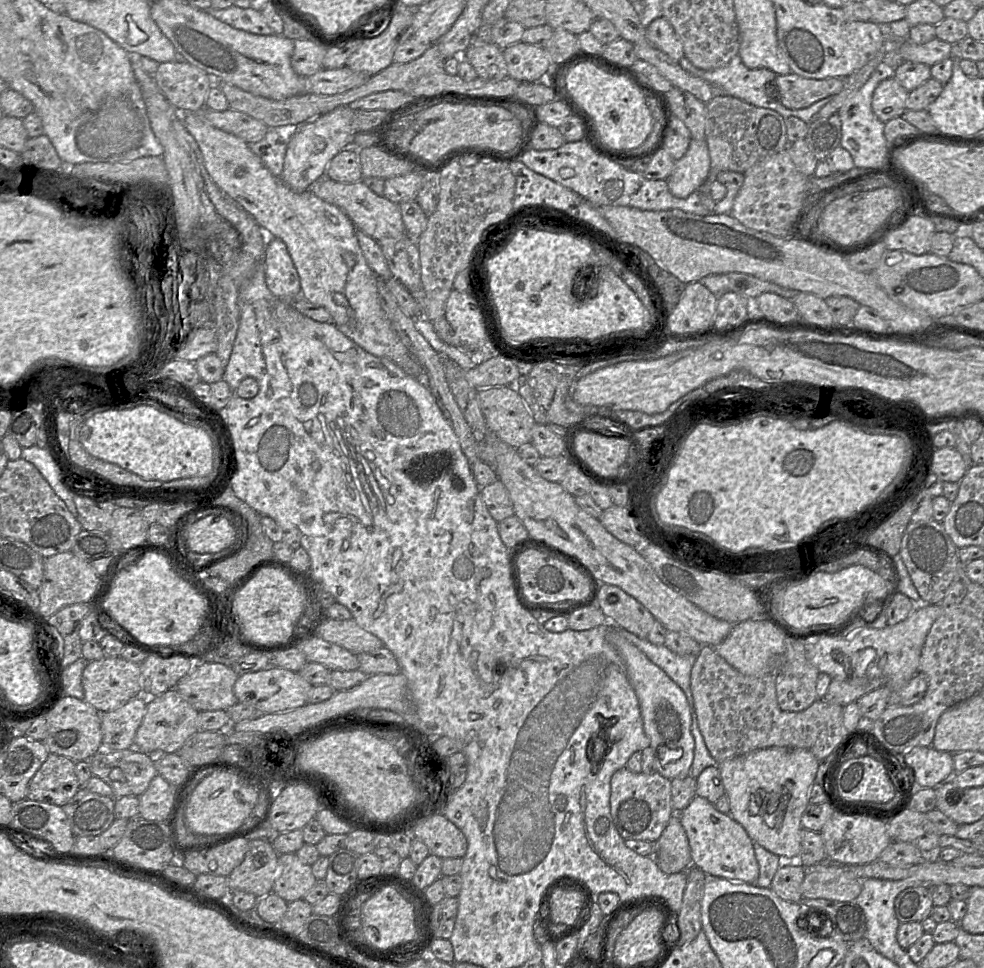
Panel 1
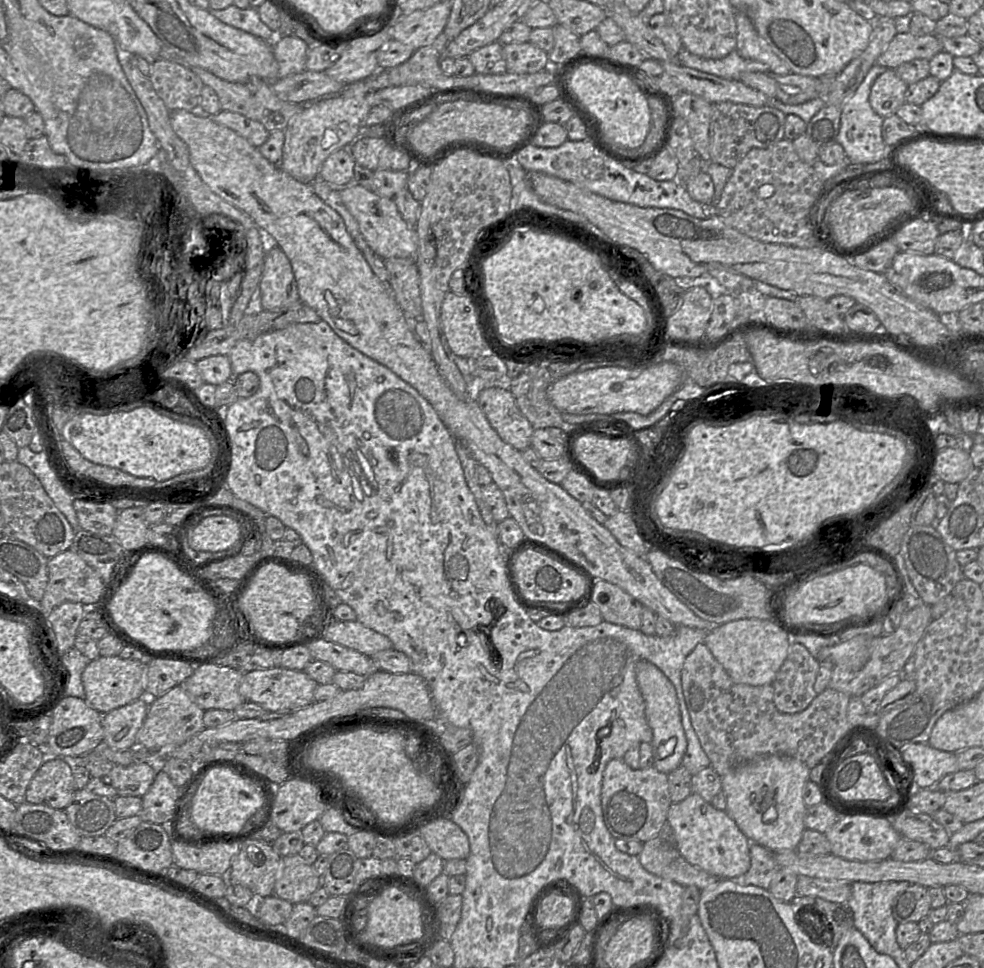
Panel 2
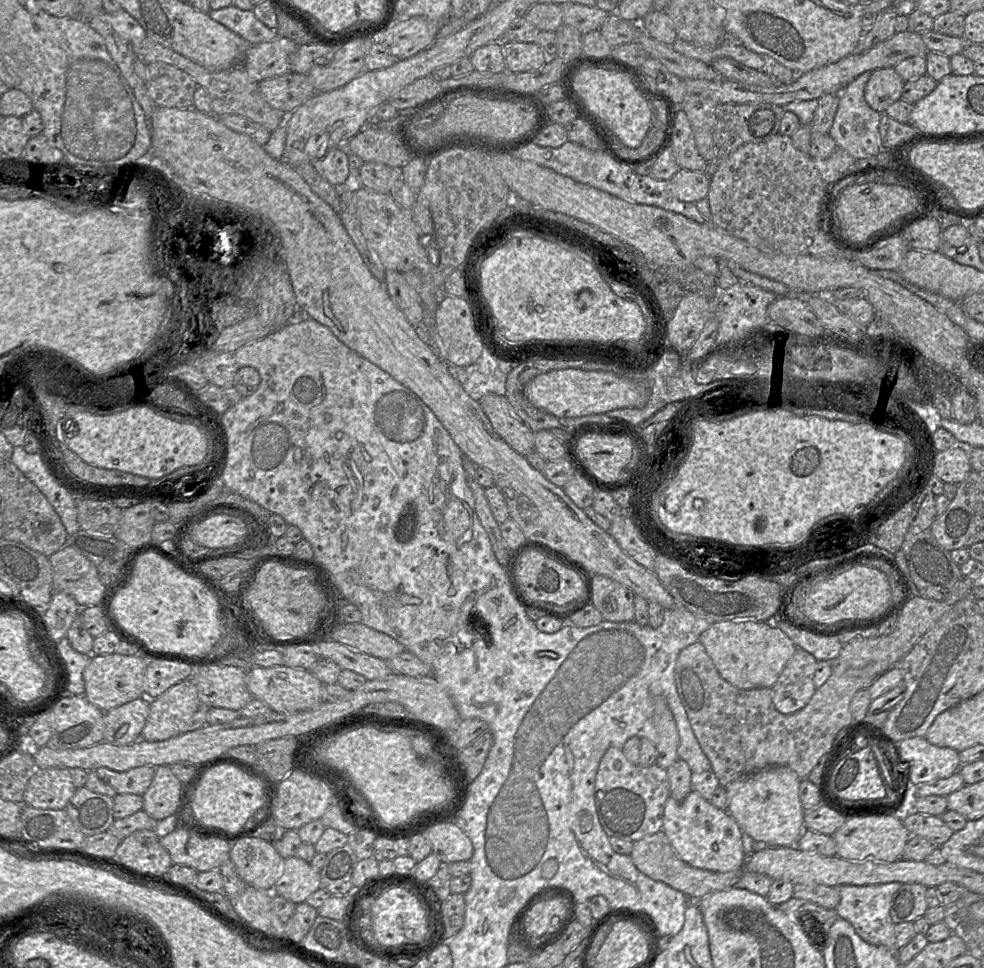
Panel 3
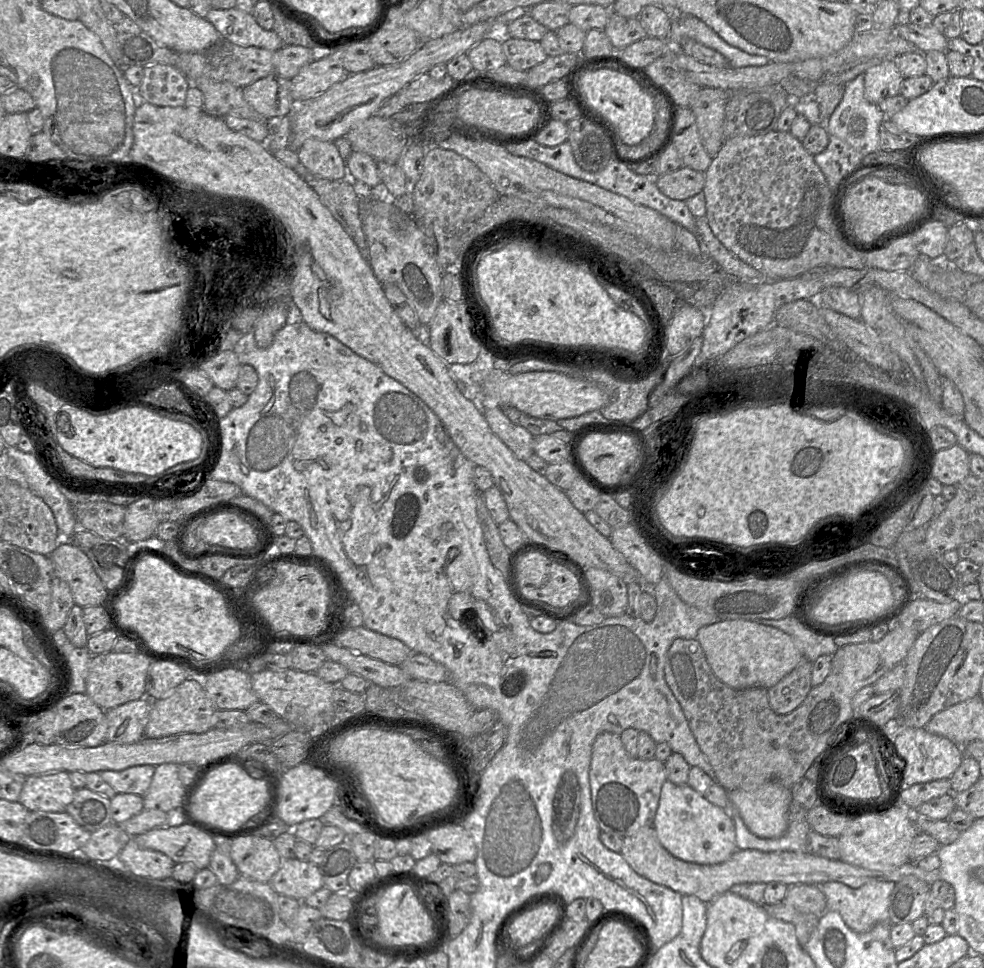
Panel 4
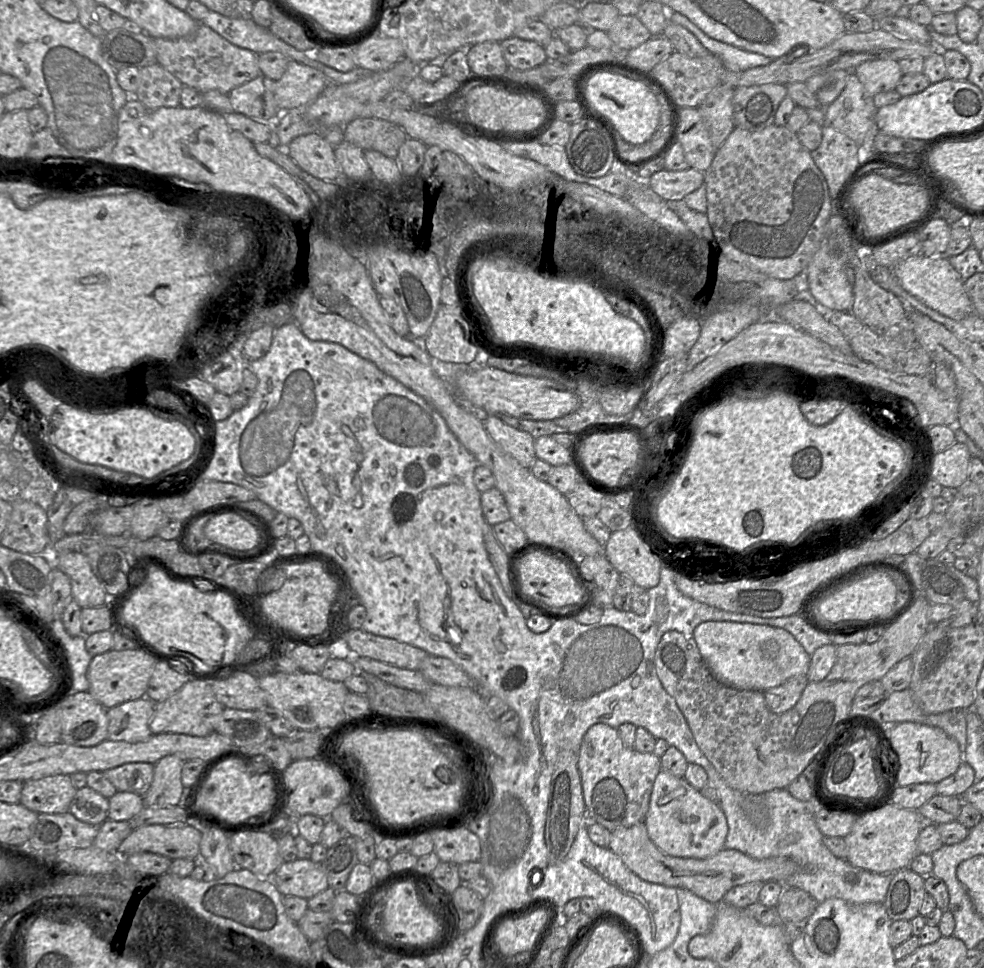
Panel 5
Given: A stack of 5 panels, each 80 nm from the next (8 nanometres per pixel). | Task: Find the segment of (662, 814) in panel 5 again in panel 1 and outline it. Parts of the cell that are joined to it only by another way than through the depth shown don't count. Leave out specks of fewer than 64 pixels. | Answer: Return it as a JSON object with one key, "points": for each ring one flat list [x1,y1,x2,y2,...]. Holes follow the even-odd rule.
{"points":[[698,795,678,814,688,838,694,866,700,868,706,875,755,884,759,876,759,865,753,841,741,824,730,814,718,811,713,803]]}

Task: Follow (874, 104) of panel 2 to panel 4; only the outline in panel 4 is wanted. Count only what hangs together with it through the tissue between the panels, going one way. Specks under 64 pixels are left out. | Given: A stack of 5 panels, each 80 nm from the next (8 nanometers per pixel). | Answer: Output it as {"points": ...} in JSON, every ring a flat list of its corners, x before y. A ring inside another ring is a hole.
{"points":[[883,60,864,72,865,98,878,104,885,98,900,94,903,79,895,60]]}

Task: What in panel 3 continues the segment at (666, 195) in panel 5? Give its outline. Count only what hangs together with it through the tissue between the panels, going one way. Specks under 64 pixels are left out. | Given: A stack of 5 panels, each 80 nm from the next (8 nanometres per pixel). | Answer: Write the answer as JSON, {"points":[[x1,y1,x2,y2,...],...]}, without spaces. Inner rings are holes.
{"points":[[680,169,669,181,680,201,696,203,708,195,710,178,704,173]]}

